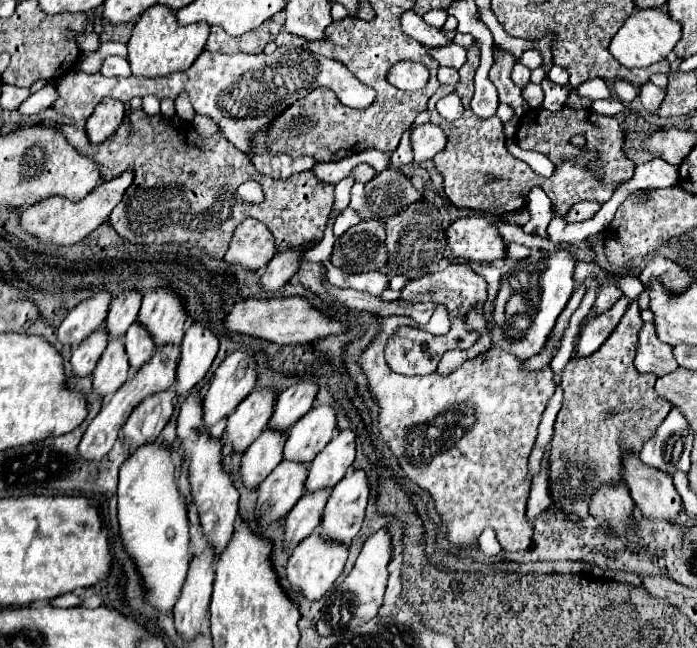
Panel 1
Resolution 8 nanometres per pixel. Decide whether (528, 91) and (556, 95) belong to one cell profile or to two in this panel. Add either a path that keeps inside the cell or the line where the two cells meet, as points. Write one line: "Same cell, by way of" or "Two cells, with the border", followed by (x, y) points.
Two cells, with the border (541, 84), (545, 94), (544, 102), (542, 102), (541, 107)

